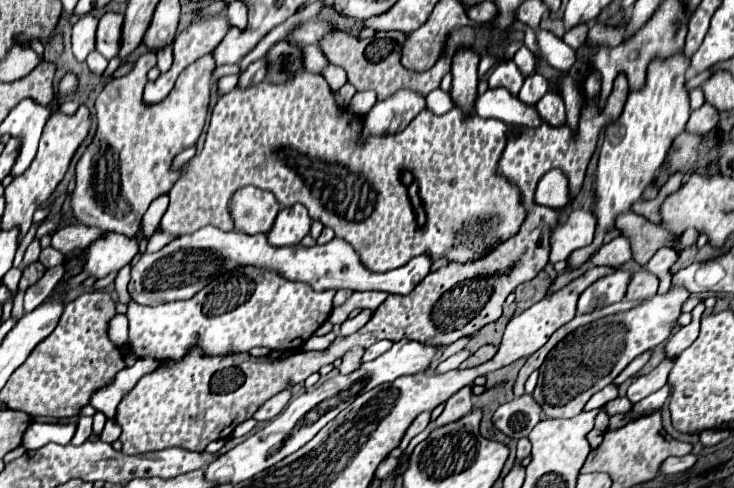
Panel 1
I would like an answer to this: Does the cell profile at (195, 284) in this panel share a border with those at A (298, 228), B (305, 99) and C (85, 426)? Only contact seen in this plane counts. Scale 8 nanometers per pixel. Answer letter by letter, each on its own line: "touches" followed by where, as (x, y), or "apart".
A: touches (278, 246)
B: touches (379, 271)
C: apart

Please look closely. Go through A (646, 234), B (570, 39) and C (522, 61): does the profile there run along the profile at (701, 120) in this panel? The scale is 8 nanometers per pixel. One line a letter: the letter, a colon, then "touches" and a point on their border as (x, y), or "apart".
A: apart
B: apart
C: apart

